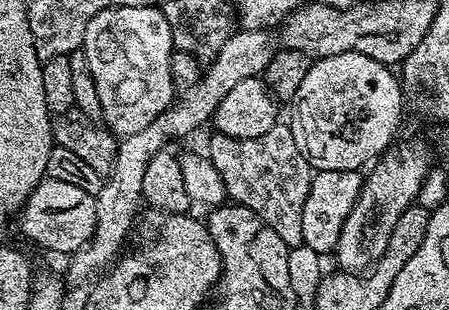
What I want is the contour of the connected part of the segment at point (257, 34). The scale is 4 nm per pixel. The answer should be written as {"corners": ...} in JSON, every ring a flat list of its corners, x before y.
{"corners":[[267,30,234,31,227,42,220,47,219,54,202,73,198,82,189,92,169,108,159,114,154,122,145,126,139,133,124,137,116,152,115,166,112,174,106,179,97,199,97,222,94,235,83,249,70,255,67,266,67,278,75,286,92,281,102,273,119,255,125,238,128,236,137,216,137,208,142,205,143,177,147,164,161,149,164,149,171,138,183,138,204,123,207,124,217,112,219,103,235,88,236,83,245,78,262,75,271,58,277,51,273,35]]}

